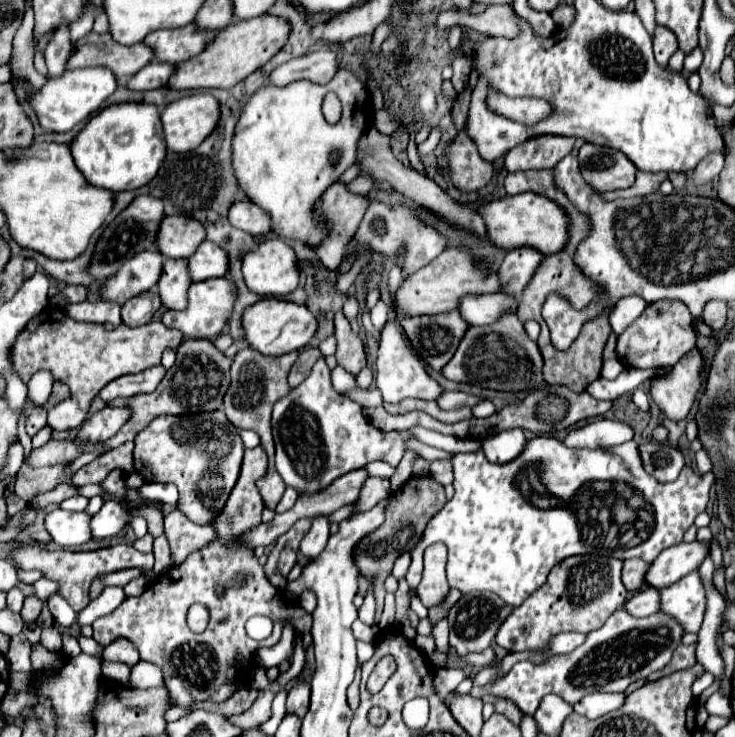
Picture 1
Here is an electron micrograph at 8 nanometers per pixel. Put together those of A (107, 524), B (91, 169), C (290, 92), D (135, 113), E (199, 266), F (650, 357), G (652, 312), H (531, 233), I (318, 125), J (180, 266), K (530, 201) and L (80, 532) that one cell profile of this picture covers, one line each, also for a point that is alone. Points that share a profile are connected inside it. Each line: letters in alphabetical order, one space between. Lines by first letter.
A
B D
C I
E
F G
H K
J
L

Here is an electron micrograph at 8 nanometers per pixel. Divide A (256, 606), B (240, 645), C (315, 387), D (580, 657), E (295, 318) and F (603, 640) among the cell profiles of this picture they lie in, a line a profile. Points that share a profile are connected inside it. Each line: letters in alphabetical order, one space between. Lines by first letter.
A B
C
D F
E

